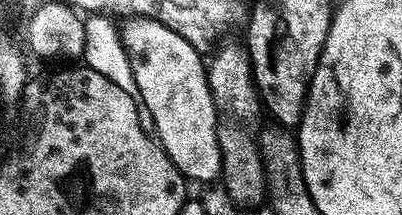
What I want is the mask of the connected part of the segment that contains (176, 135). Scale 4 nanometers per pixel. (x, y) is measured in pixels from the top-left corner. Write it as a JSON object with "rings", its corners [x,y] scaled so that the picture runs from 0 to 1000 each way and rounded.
{"rings":[[[333,74],[311,88],[303,112],[308,228],[318,237],[318,284],[343,400],[343,465],[356,516],[378,553],[388,591],[386,647],[408,712],[433,753],[433,772],[470,842],[527,837],[550,814],[547,684],[537,637],[537,484],[527,465],[527,423],[517,395],[517,326],[510,265],[453,158],[403,121],[403,102],[376,93],[371,74]]]}

